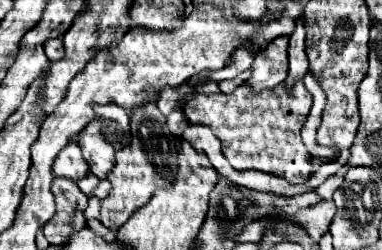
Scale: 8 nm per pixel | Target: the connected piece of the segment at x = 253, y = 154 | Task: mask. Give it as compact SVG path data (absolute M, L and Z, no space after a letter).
M301 79L289 91L285 91L285 83L281 83L269 93L255 93L243 83L229 95L195 95L183 107L189 123L205 125L219 137L223 155L231 167L285 177L289 183L305 183L309 175L317 171L317 159L307 153L299 135L309 109L311 95Z

